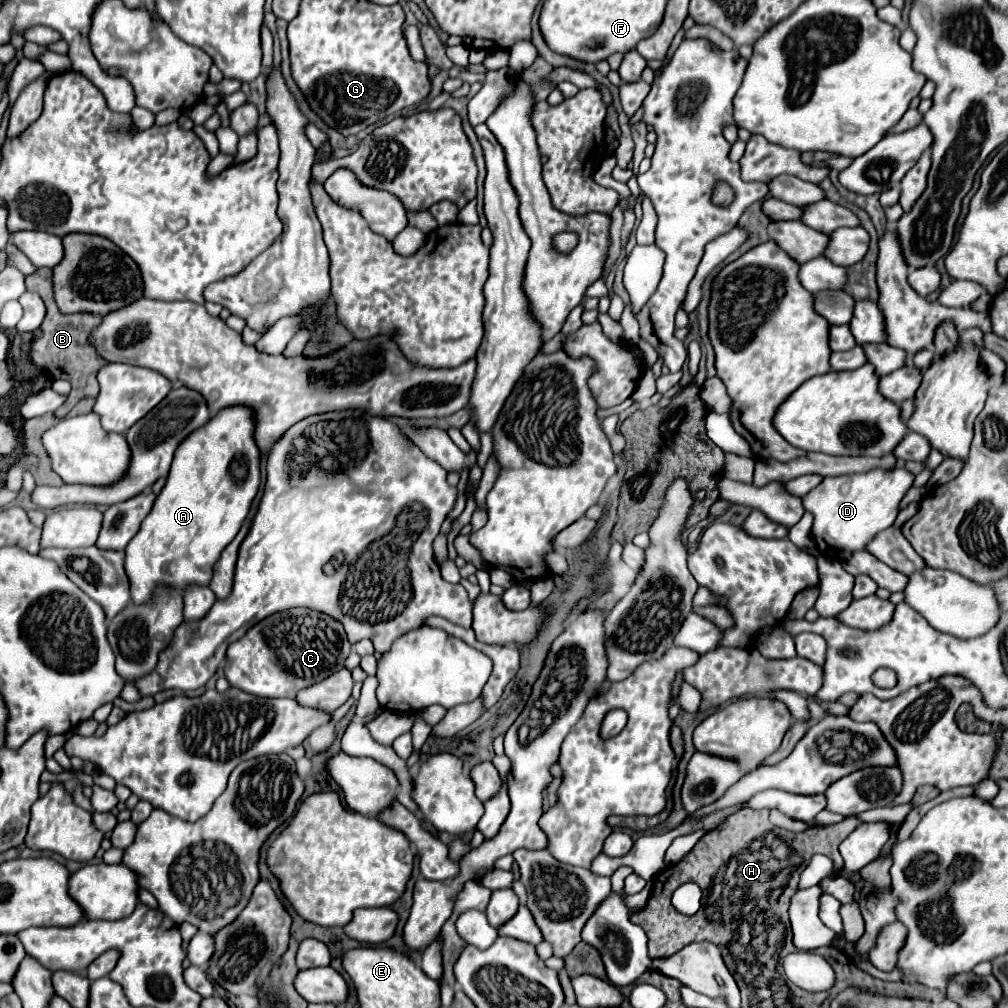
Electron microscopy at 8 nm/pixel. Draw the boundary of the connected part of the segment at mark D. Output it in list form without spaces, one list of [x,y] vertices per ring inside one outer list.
[[[872,469],[866,473],[852,473],[842,477],[824,477],[802,503],[814,515],[812,539],[822,555],[844,561],[850,553],[866,547],[868,541],[882,529],[890,527],[898,515],[898,503],[912,487],[914,475],[906,469]]]

